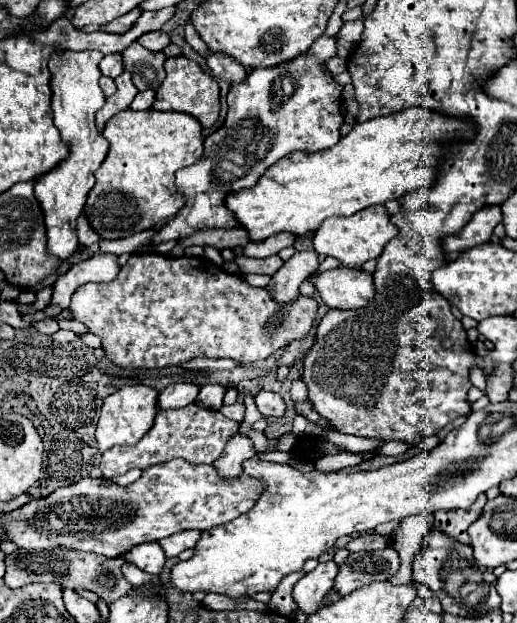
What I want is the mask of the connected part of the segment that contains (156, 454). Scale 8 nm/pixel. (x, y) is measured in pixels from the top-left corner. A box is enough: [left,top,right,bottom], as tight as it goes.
[100,403,238,479]

